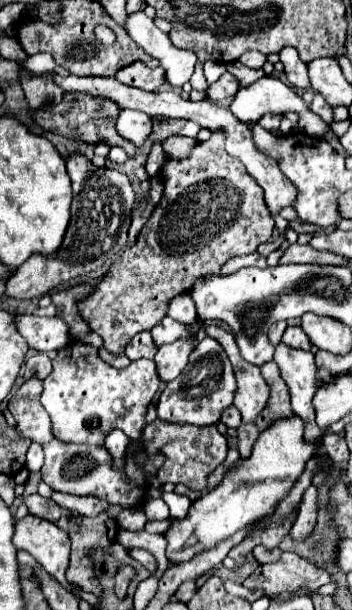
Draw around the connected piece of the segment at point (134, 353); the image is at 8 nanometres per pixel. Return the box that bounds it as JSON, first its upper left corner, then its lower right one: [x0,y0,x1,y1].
[125,331,157,361]

